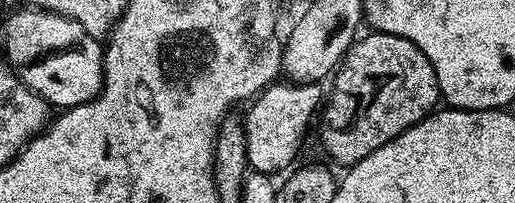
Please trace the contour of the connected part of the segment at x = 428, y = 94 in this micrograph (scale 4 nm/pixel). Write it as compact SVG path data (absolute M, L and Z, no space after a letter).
M376 31L366 34L366 37L365 34L358 36L345 52L332 78L333 90L330 93L328 90L327 104L320 118L325 149L342 167L367 159L371 151L379 151L383 143L391 143L391 139L420 123L438 108L441 97L435 67L431 67L427 55L423 55L415 43L399 35Z

